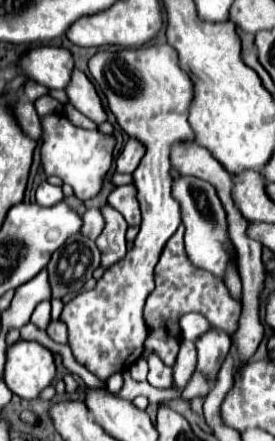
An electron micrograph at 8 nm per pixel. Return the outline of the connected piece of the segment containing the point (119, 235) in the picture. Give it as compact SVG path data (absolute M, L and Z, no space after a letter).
M109 204L101 206L99 212L103 214L105 226L103 232L97 236L95 244L101 250L101 266L109 268L111 264L115 264L117 260L121 260L127 252L127 242L125 242L125 232L127 232L127 222L125 218L111 208Z

